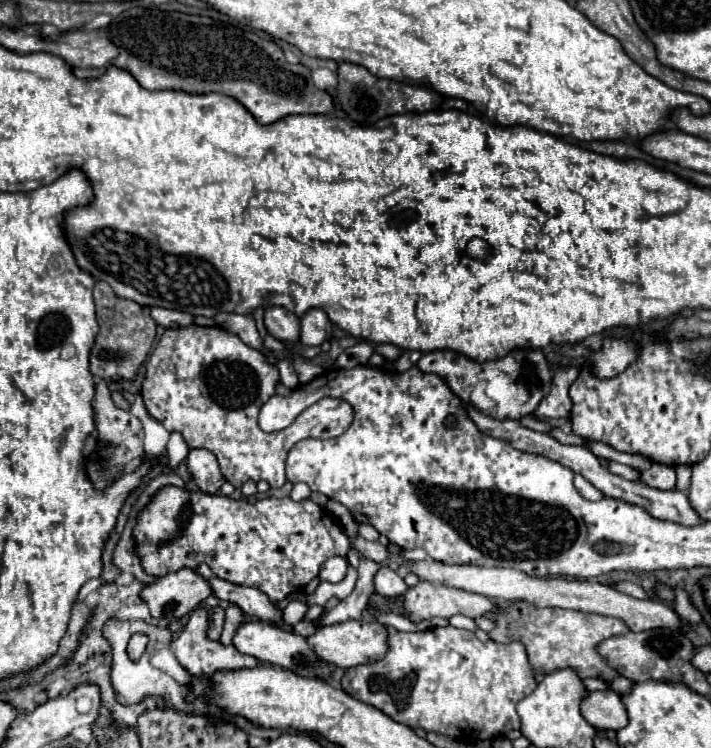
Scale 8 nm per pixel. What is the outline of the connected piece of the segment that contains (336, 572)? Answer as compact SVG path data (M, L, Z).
M334 556L334 558L326 560L324 566L320 568L320 580L340 582L340 580L344 580L346 570L348 570L348 560L342 556Z

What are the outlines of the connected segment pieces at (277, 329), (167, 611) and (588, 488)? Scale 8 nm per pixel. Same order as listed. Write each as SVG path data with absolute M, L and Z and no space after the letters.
M268 306L264 310L264 324L266 324L270 336L274 336L276 340L294 344L300 338L298 316L294 316L290 310L286 310L282 306Z
M190 568L166 574L140 592L150 606L154 624L168 624L172 618L186 616L212 594L210 582Z
M574 474L574 486L578 488L578 492L588 498L588 500L600 500L602 498L602 492L598 492L598 488L594 488L584 476L580 474Z

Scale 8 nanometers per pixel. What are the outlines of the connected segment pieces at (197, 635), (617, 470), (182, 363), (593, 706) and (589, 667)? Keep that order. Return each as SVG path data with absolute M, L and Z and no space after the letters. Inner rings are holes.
M198 608L190 614L190 620L186 624L186 628L182 630L182 634L172 640L170 650L174 652L176 660L196 678L202 678L206 684L210 684L210 678L216 672L226 672L226 670L242 670L242 668L256 668L260 666L260 660L256 660L254 656L246 656L240 654L238 650L234 650L232 646L224 646L222 642L214 642L208 638L208 612L204 608Z
M602 460L602 464L612 472L612 474L618 474L630 482L640 482L640 474L638 470L634 470L632 466L624 466L624 464L618 464L618 462L610 462L610 460Z
M196 324L168 328L160 344L146 360L142 398L148 414L168 432L180 432L190 448L214 452L224 478L236 488L246 480L266 480L270 488L282 488L286 484L286 454L298 440L336 438L352 424L354 410L346 400L322 398L306 408L294 426L268 434L260 430L260 408L250 406L250 400L270 400L276 394L280 376L260 350L244 344L236 334L220 326ZM160 350L164 350L164 356L160 356Z
M612 690L590 692L588 698L584 698L584 702L582 702L582 716L594 728L622 730L628 724L628 714L626 714L624 702Z
M514 602L496 612L496 628L490 632L490 638L500 644L520 640L526 646L532 668L540 670L542 674L570 666L578 670L580 678L600 678L604 682L610 682L620 674L614 668L610 668L606 658L602 658L598 646L602 640L622 636L626 632L628 632L626 624L618 618L584 614L578 610L564 608L538 608L534 604Z

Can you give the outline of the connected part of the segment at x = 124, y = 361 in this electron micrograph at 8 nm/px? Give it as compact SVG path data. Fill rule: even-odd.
M96 282L94 286L94 302L96 302L96 316L100 332L96 336L94 348L90 352L90 372L94 376L112 378L126 378L132 380L136 376L138 366L146 360L152 342L156 338L156 322L146 314L146 308L134 300L124 300L114 294L110 284Z

